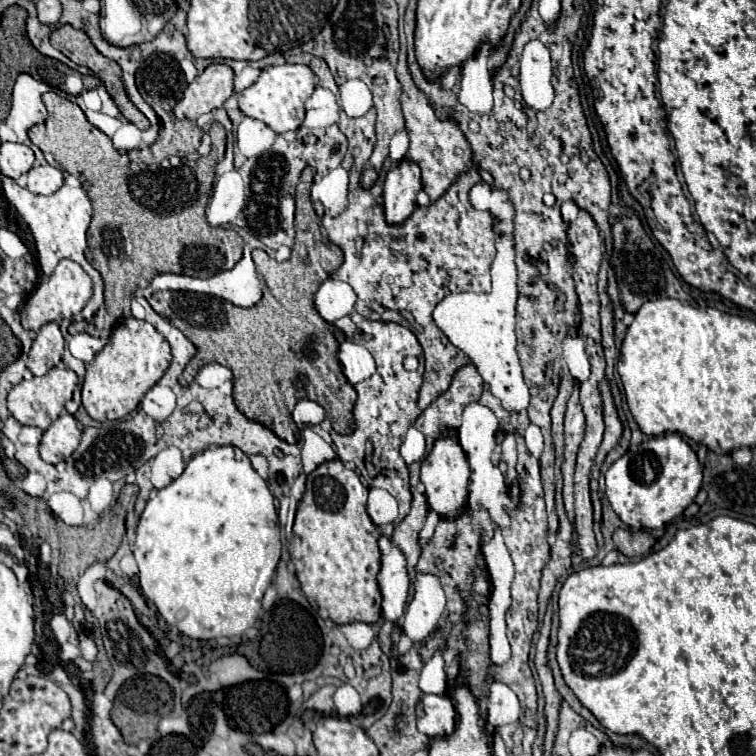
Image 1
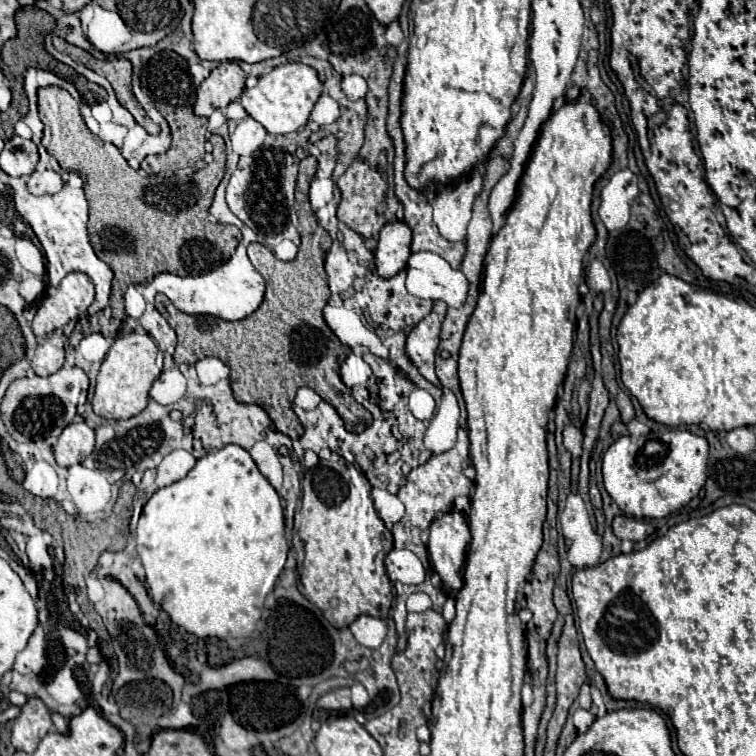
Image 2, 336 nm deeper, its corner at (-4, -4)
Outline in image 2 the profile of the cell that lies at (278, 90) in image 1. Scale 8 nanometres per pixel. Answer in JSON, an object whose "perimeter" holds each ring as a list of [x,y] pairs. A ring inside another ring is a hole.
{"perimeter":[[[286,63],[274,67],[268,75],[258,79],[258,85],[252,89],[244,89],[240,103],[246,113],[256,119],[268,133],[286,135],[298,131],[308,123],[310,111],[322,93],[322,83],[318,73],[304,63]]]}

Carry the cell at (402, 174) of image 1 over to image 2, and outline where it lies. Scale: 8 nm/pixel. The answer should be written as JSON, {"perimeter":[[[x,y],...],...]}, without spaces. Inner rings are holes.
{"perimeter":[[[402,221],[386,223],[380,231],[380,239],[374,251],[374,265],[382,277],[392,277],[406,267],[410,257],[410,229]]]}

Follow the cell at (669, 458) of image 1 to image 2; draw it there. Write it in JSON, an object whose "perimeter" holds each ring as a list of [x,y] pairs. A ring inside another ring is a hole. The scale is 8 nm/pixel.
{"perimeter":[[[668,429],[658,437],[620,437],[602,459],[604,487],[626,517],[662,519],[694,499],[706,481],[708,441],[684,429]]]}

